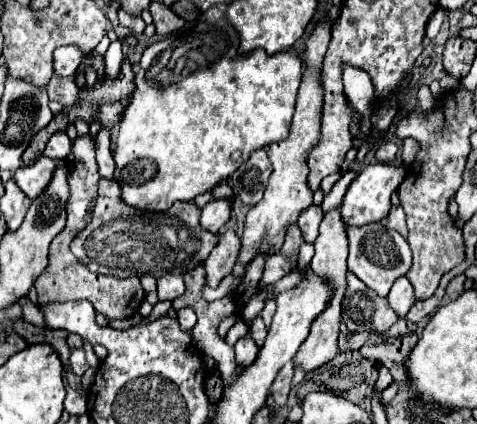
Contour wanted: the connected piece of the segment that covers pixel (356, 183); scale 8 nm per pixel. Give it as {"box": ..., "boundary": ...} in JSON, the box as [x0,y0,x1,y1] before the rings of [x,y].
{"box":[342,163,406,225],"boundary":[[[372,163],[360,175],[350,183],[344,201],[342,201],[342,219],[346,225],[368,225],[372,221],[382,221],[384,215],[390,211],[390,197],[400,187],[400,183],[406,177],[406,167],[396,163]]]}

